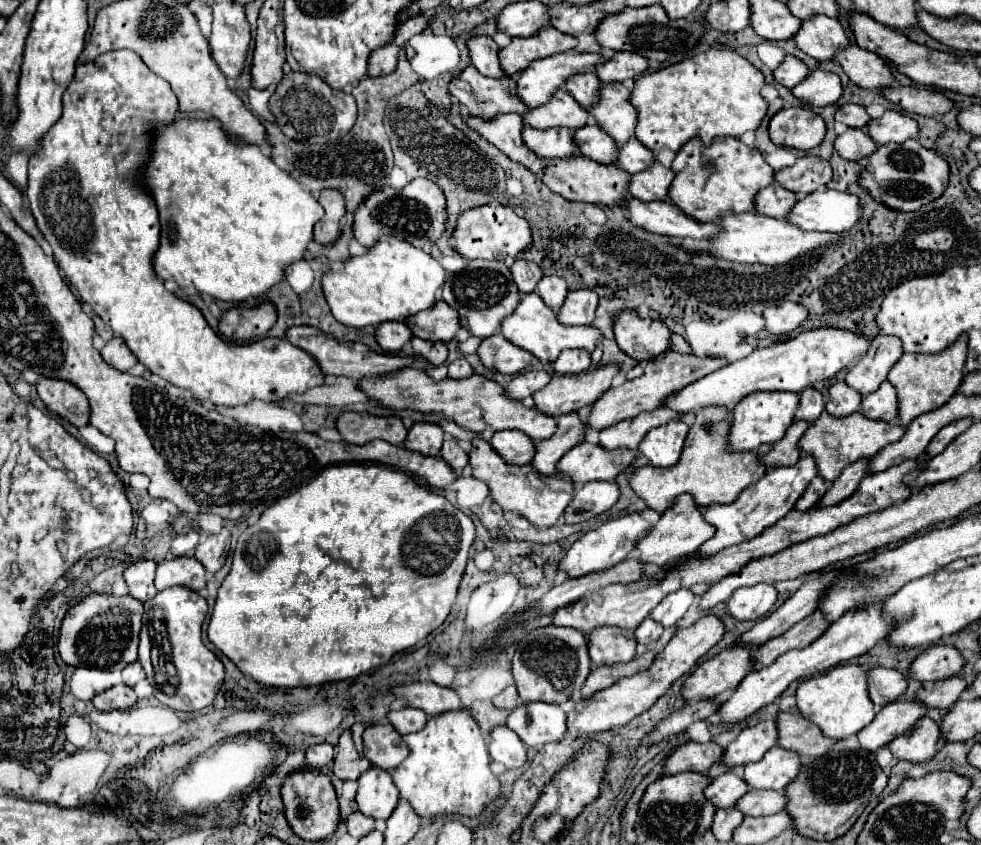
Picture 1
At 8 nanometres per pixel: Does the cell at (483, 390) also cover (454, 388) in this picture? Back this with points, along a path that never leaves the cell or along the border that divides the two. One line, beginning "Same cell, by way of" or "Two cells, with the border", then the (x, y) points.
Same cell, by way of (469, 392)

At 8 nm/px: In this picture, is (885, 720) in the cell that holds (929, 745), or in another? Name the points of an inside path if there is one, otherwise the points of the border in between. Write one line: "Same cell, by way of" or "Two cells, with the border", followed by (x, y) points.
Two cells, with the border (888, 746), (890, 741), (899, 737), (902, 733), (908, 732), (925, 716)

